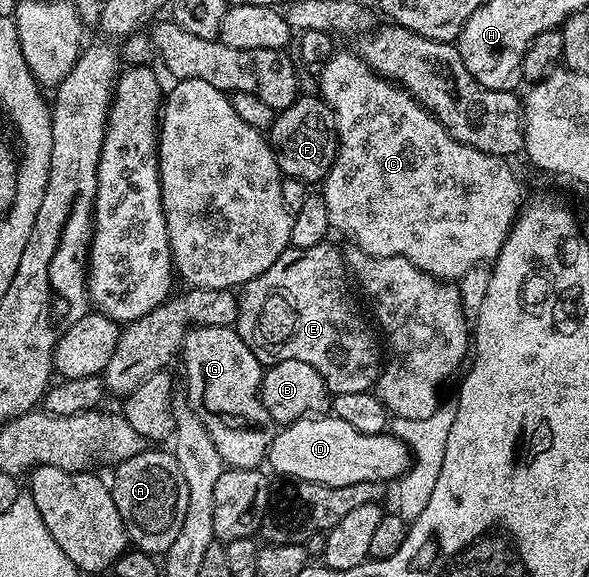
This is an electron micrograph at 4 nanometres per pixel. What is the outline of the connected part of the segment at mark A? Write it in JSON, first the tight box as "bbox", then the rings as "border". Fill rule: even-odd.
{"bbox":[109,447,189,555],"border":[[[147,447],[132,458],[118,462],[113,469],[115,478],[110,478],[109,481],[113,503],[117,503],[117,511],[121,511],[121,519],[127,528],[130,544],[152,555],[162,555],[169,547],[173,547],[173,539],[177,539],[177,531],[181,531],[181,523],[185,523],[185,506],[189,503],[185,475],[181,475],[181,467],[177,467],[174,452],[162,453],[159,449],[162,448]]]}

